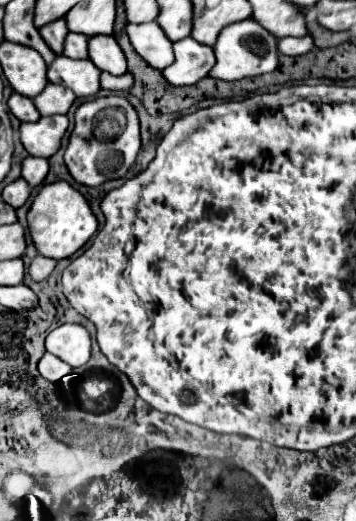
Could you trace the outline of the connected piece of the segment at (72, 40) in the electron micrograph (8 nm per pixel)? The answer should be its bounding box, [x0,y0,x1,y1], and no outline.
[64,34,88,60]

